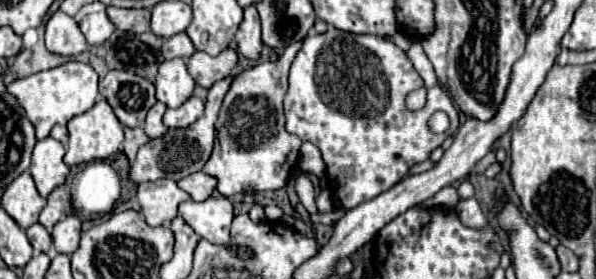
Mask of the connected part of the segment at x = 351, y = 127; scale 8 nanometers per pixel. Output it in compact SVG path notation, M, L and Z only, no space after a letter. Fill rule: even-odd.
M329 27L327 33L311 33L305 37L303 47L289 71L289 93L285 97L287 129L289 133L299 135L303 141L311 141L319 147L337 209L349 211L377 197L385 189L391 189L395 183L407 177L413 165L427 161L431 157L431 151L457 131L459 111L441 85L427 89L427 105L423 109L407 109L407 95L419 87L423 87L423 79L415 71L411 59L389 39L377 35L345 33L335 27ZM435 111L445 111L451 119L451 125L445 133L433 133L429 129L429 119Z

